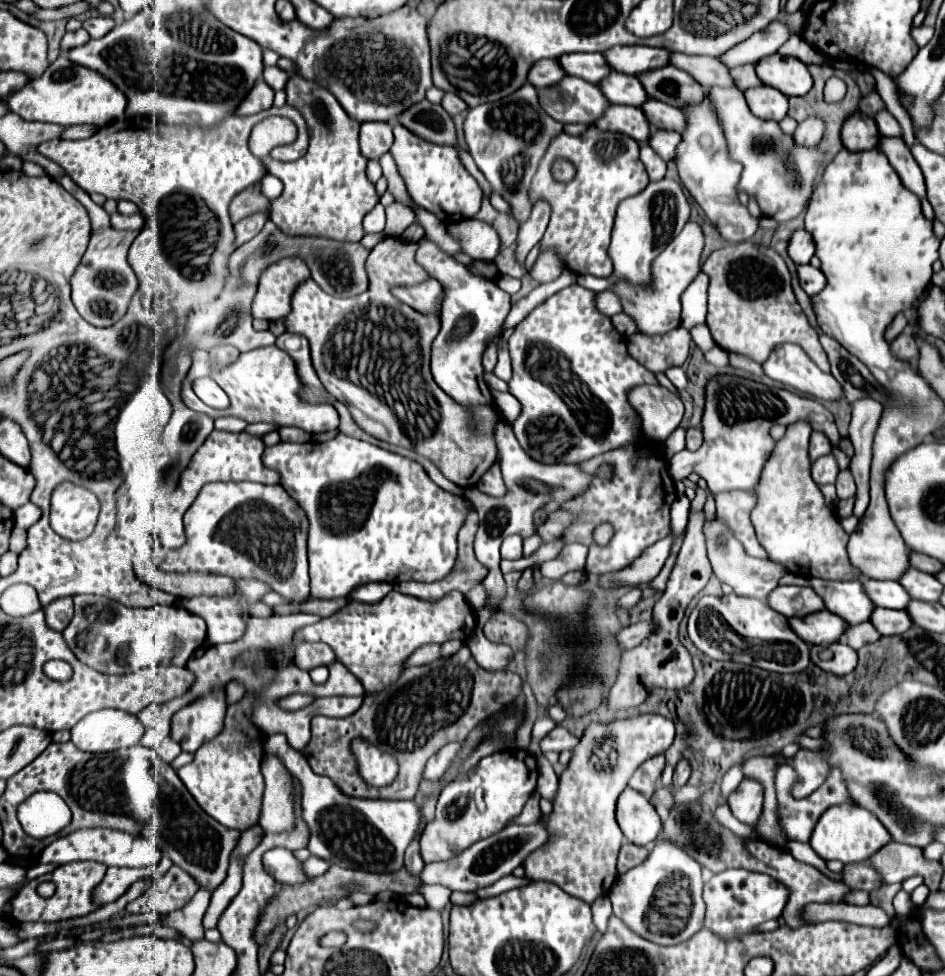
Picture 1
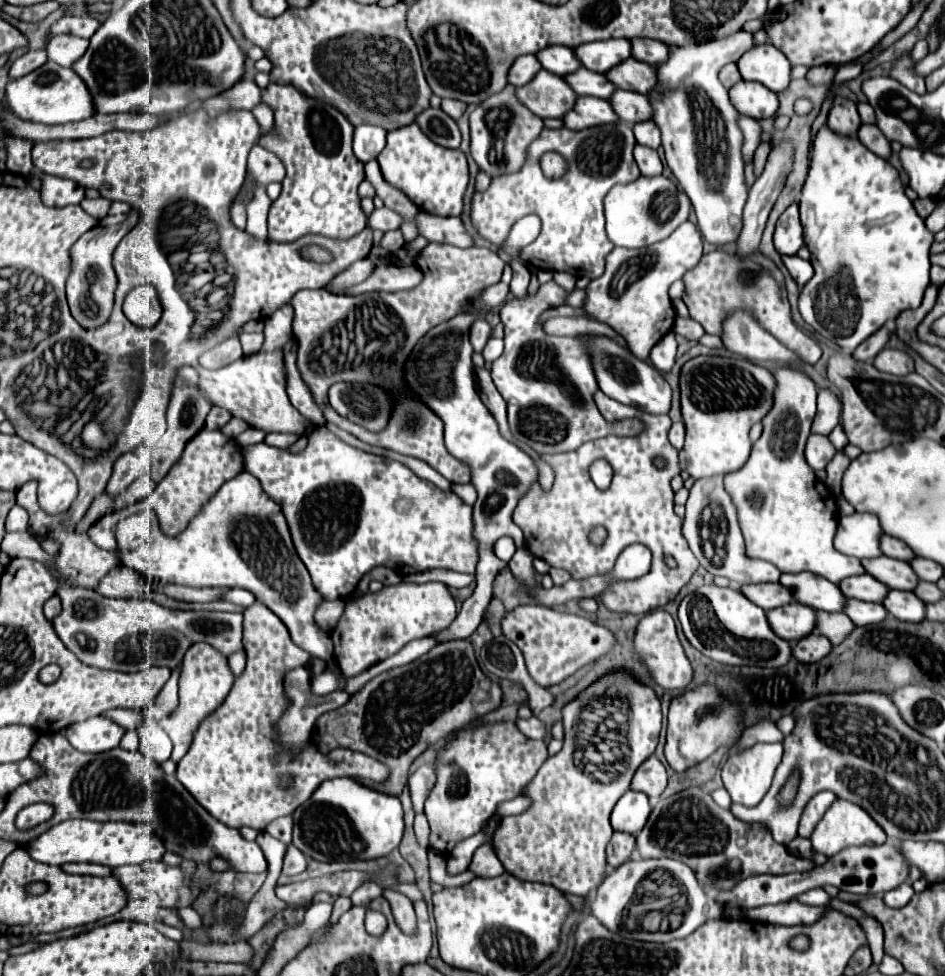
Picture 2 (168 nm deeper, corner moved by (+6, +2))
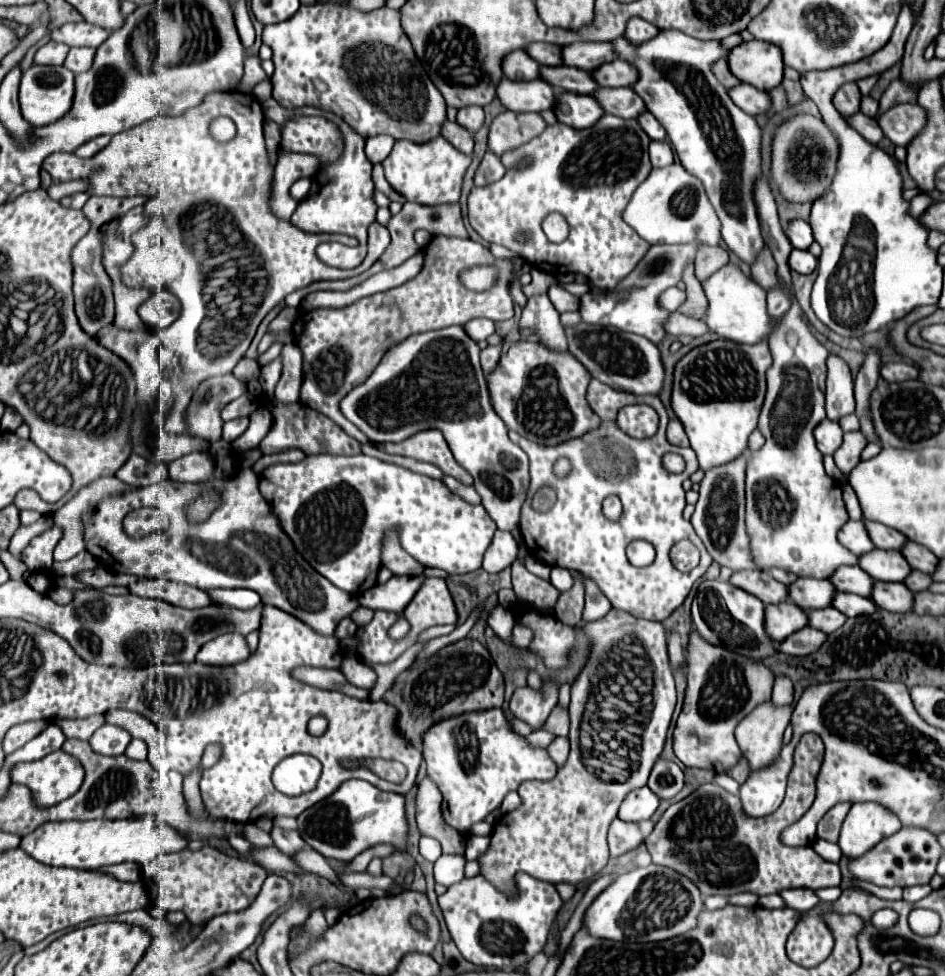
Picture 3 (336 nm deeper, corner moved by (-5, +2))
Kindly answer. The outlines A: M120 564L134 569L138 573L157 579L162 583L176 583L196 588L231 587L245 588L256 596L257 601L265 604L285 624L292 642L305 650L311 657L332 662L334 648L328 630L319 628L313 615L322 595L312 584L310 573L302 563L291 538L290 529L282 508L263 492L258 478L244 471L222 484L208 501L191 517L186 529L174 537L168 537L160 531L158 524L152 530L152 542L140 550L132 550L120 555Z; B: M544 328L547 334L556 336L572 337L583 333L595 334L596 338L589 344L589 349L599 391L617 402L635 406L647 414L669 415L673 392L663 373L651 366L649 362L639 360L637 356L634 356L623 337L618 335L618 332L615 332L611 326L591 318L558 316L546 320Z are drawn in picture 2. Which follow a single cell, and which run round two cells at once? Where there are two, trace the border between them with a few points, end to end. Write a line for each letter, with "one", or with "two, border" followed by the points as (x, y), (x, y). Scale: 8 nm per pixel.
A: one
B: two, border (596, 336), (604, 335), (609, 337), (627, 349)

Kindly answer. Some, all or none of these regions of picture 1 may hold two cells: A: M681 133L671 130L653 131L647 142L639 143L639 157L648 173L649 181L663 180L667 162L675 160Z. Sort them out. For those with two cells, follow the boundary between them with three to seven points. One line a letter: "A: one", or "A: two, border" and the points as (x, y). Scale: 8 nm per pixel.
A: two, border (647, 142), (656, 152), (666, 162)

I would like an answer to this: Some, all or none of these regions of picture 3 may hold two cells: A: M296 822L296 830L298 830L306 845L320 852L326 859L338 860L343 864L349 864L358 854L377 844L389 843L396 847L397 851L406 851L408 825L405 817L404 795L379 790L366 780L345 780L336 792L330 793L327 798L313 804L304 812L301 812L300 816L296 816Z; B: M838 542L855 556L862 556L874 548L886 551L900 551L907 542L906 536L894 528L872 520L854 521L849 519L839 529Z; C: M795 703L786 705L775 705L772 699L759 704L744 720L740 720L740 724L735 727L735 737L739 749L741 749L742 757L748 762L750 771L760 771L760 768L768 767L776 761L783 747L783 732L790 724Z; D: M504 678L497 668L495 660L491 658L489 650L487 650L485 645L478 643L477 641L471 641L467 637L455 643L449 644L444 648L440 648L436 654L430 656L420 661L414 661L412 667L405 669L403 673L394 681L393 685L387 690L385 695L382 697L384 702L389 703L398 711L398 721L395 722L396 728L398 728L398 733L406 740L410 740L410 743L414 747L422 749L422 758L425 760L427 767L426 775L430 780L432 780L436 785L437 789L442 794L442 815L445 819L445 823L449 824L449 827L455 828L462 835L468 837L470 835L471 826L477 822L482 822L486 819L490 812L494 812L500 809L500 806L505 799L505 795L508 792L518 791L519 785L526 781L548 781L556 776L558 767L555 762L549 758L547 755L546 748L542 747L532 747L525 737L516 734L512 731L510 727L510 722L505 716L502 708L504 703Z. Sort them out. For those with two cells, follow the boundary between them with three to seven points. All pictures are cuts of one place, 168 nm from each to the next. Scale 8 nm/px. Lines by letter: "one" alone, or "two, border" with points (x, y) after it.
A: one
B: two, border (863, 520), (868, 538), (876, 546)
C: one
D: two, border (500, 708), (465, 711), (441, 719), (423, 735), (422, 748)

